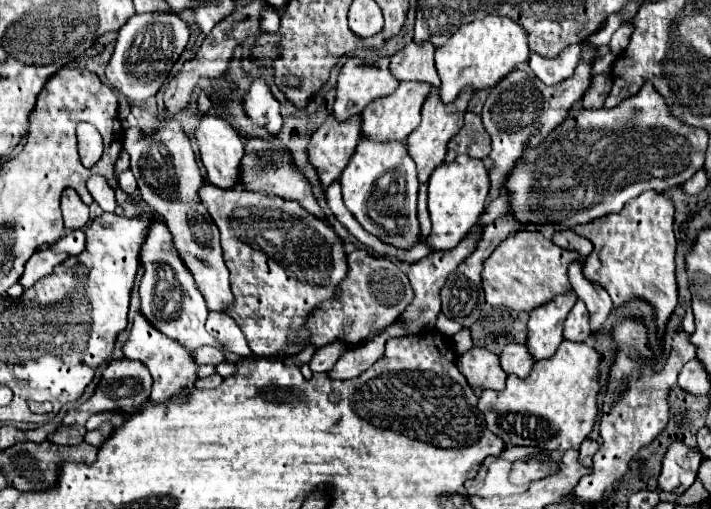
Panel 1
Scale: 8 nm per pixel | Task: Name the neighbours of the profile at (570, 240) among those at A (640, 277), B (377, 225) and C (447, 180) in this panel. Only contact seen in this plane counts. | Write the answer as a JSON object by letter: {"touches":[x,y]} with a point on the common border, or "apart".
{"A":{"touches":[584,237]},"B":"apart","C":"apart"}

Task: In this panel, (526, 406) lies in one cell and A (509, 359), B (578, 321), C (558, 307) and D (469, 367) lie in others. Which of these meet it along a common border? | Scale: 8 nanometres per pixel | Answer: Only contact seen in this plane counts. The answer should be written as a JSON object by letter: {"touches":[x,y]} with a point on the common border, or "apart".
{"A":{"touches":[527,375]},"B":{"touches":[575,341]},"C":{"touches":[552,354]},"D":{"touches":[495,389]}}

